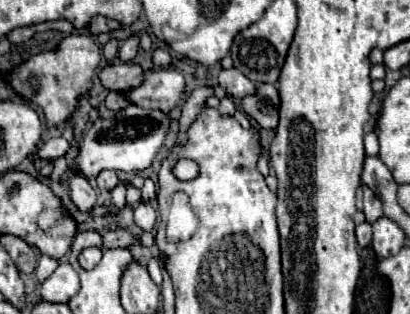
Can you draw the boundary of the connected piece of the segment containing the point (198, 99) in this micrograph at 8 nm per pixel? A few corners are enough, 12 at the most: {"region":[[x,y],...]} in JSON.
{"region":[[207,87],[191,91],[179,121],[179,143],[185,143],[185,131],[205,107],[213,91]]}

